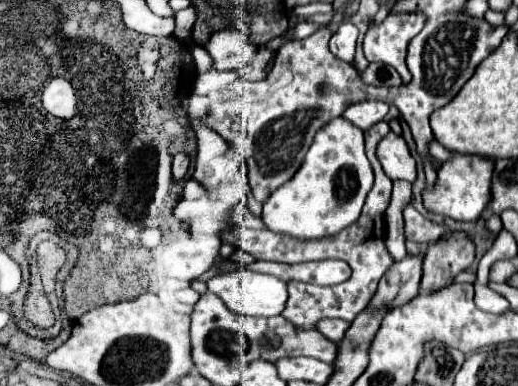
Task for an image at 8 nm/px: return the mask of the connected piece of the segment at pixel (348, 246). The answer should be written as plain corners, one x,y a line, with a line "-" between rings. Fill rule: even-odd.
384,120
378,122
376,126
372,126
372,130
364,132
365,151
374,172
374,184
370,192
368,192
368,198
365,200
362,213
360,218
356,220
356,224
348,226
340,234
320,238
320,240
312,240
312,242
304,242
304,240
298,242
296,238
290,238
286,234
276,234
276,232
268,232
268,230
246,230
246,228
238,228
238,226
230,226
222,234
224,242
234,244
238,250
246,250
256,260
274,260
274,262
282,262
282,264
294,264
294,262
335,258
348,262
348,266
352,268
352,276
342,284
314,286
314,284
300,283
296,280
288,283
288,306
286,306
282,316
290,318
292,324
296,324
296,326
300,326
304,330
314,328
314,324
320,318
344,318
348,322
352,322
368,306
370,298
376,292
376,286
378,286
380,278
394,264
394,260
388,254
386,244
384,244
384,210
390,204
392,184
390,184
390,178
384,174
378,158
376,158
376,149
372,149
372,146
375,148
378,146
378,142
388,132
390,132
390,126

